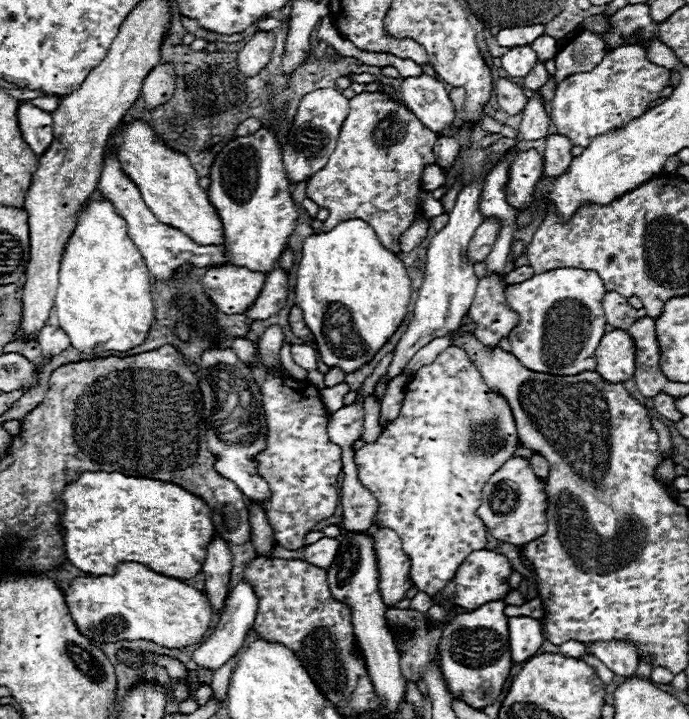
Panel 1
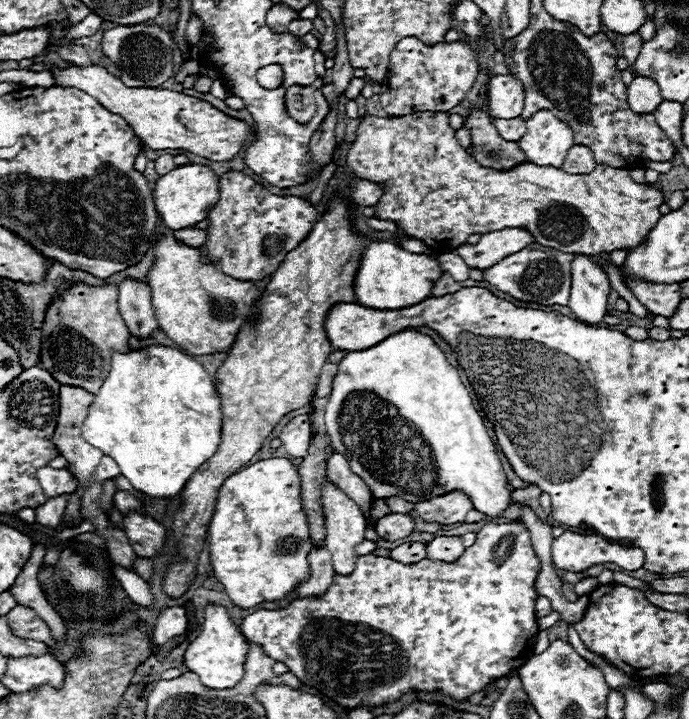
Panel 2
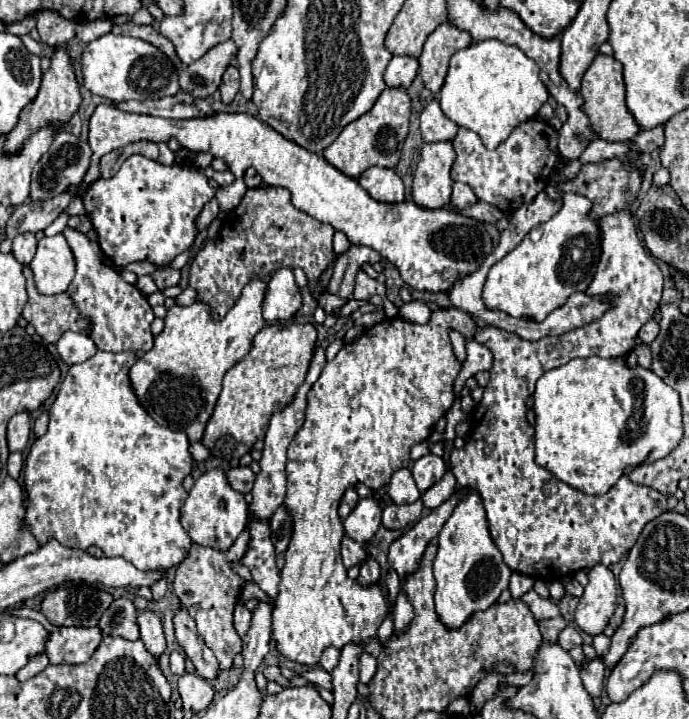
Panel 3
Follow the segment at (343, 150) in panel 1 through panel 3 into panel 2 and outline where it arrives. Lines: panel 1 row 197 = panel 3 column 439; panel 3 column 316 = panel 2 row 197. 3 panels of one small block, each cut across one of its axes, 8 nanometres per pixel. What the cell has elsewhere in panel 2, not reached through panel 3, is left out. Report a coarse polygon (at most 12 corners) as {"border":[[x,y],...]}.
{"border":[[444,112],[364,116],[374,218],[436,254],[524,228],[634,250],[662,192],[626,168],[484,168]]}

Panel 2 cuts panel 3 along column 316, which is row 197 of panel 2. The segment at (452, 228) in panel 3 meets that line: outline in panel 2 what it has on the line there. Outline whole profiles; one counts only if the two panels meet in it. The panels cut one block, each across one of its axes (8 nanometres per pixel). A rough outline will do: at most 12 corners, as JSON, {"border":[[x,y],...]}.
{"border":[[204,164],[178,166],[154,188],[172,230],[202,222],[220,198]]}

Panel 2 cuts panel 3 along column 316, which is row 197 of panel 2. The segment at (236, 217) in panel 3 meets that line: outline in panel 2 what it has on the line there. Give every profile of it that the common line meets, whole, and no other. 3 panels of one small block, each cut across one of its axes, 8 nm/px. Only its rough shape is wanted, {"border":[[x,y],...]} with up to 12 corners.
{"border":[[220,176],[210,260],[260,282],[318,222],[312,202]]}

